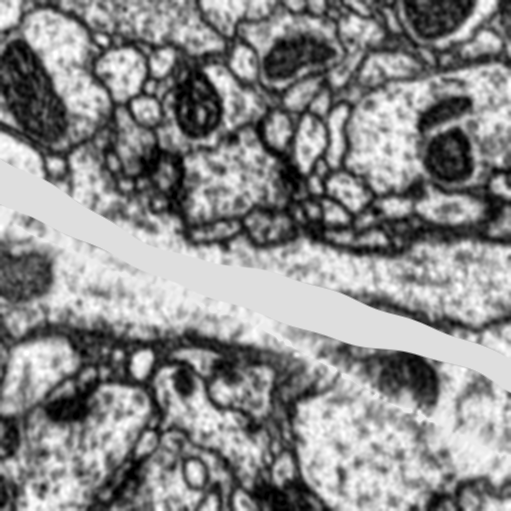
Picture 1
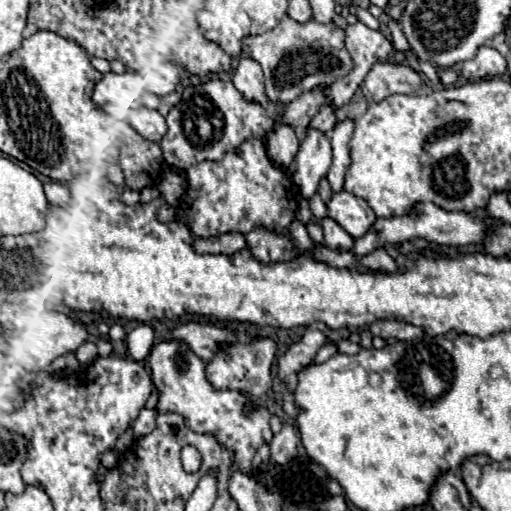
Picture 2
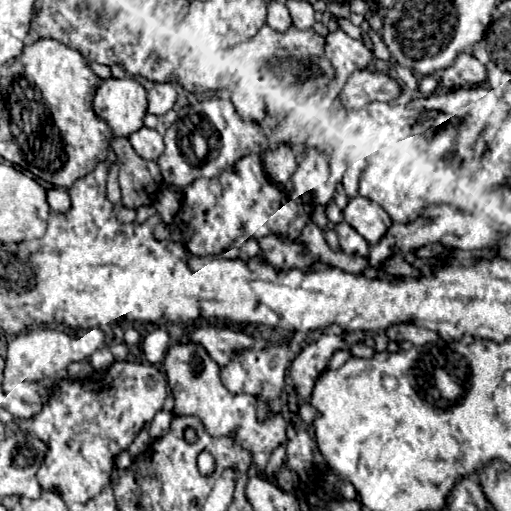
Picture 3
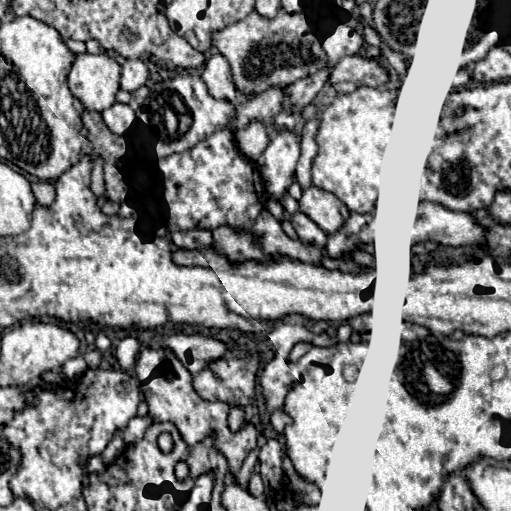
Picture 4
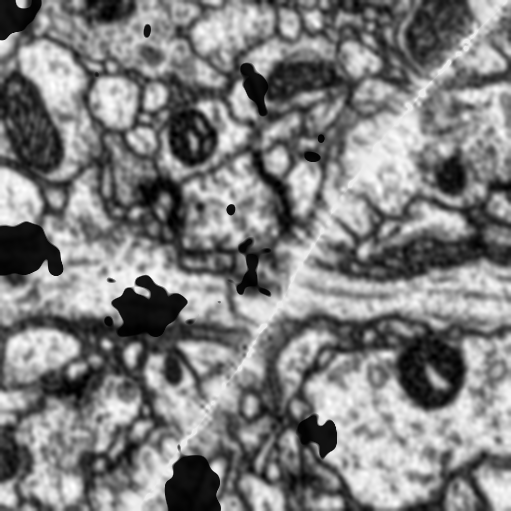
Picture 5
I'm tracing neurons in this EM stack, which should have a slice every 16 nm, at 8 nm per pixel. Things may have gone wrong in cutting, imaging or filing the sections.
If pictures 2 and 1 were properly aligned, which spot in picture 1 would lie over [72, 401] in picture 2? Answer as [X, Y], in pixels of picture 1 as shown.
[66, 441]

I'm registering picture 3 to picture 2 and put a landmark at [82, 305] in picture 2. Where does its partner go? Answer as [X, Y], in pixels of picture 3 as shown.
[80, 323]

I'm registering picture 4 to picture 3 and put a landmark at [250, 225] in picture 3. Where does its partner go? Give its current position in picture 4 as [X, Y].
[222, 200]

